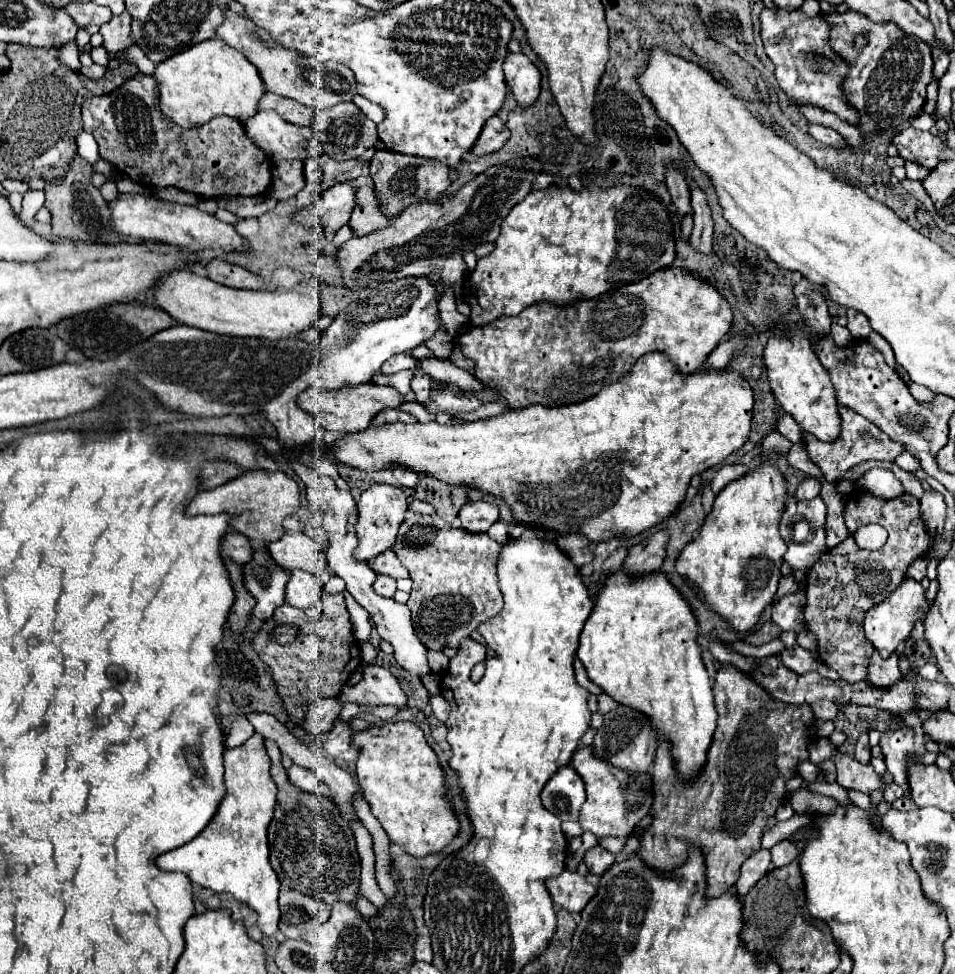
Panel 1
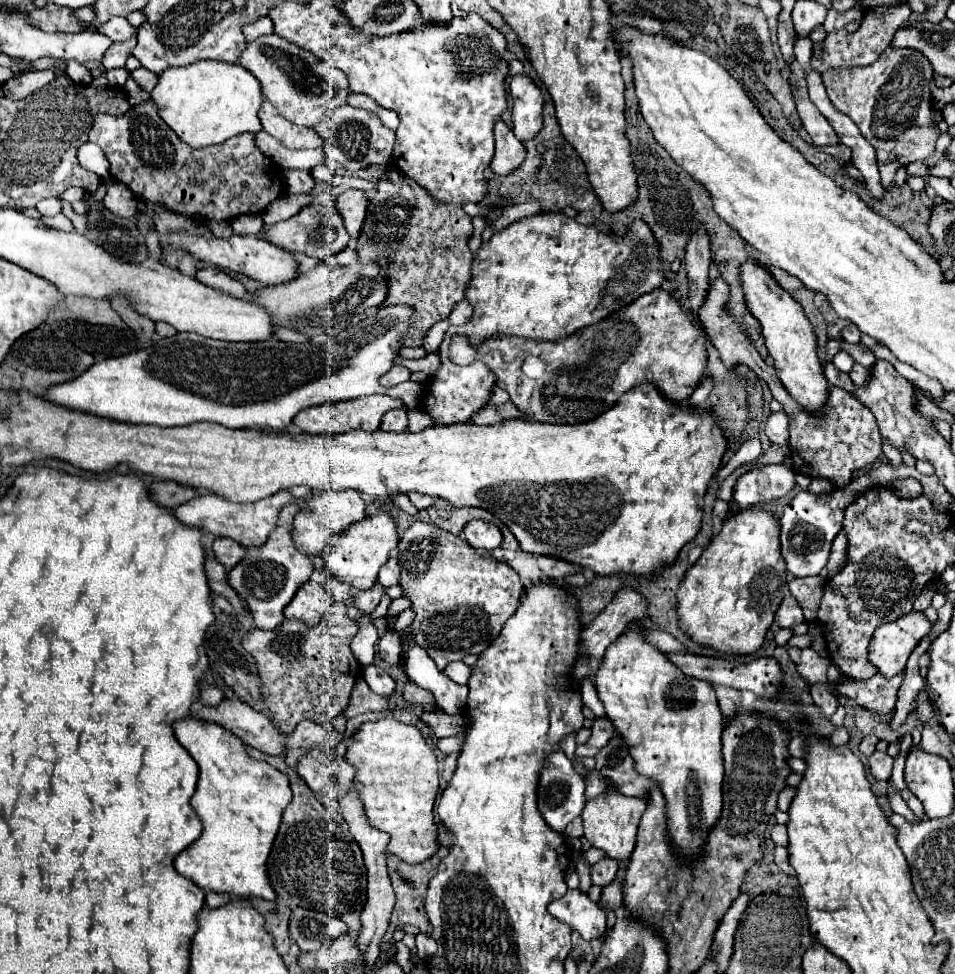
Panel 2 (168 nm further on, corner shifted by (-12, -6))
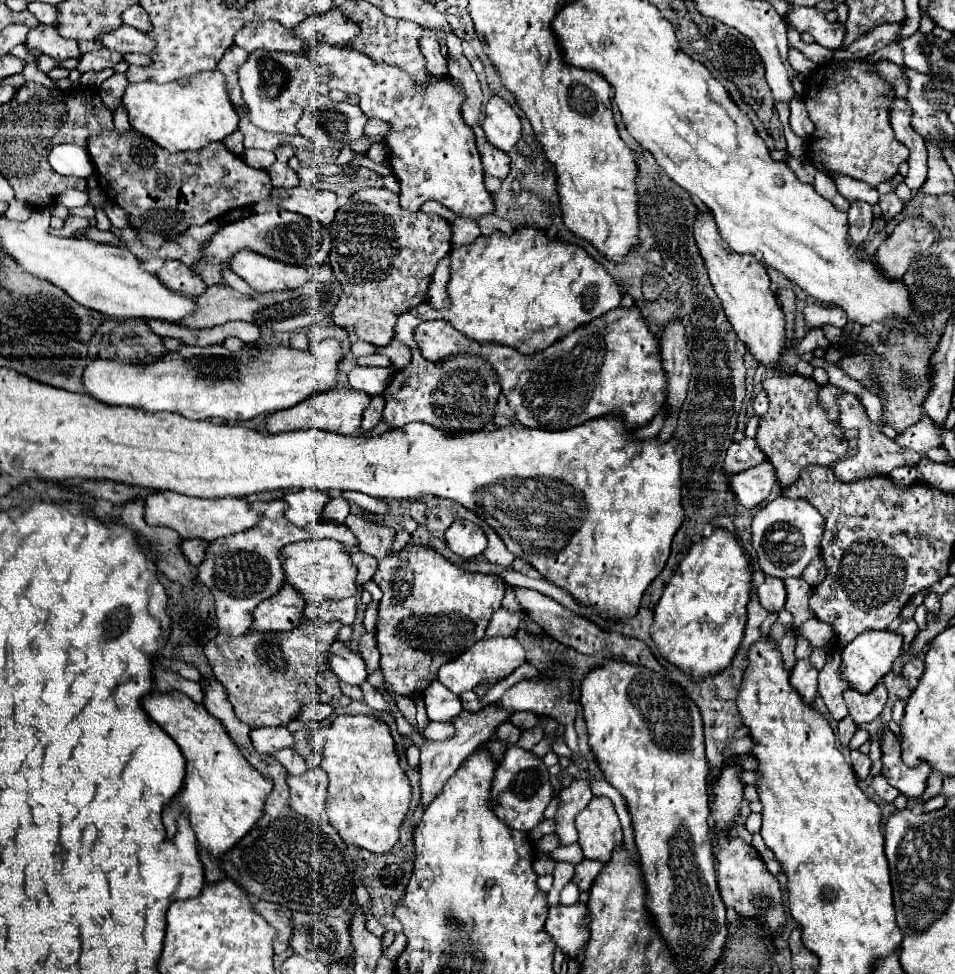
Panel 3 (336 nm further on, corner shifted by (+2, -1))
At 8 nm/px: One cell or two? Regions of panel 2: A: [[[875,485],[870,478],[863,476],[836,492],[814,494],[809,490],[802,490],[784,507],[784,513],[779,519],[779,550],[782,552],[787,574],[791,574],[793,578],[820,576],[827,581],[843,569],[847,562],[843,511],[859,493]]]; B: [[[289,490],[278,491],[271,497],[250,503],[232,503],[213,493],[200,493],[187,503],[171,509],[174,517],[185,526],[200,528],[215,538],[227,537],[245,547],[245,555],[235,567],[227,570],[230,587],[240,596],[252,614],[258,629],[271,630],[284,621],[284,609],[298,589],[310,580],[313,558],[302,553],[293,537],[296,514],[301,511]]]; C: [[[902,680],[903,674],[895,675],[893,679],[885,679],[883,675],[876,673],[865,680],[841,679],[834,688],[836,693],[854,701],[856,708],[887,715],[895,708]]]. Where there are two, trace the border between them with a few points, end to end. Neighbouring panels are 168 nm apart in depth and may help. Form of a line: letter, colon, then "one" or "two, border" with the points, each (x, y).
A: two, border (842, 532), (832, 540), (828, 558), (819, 575)
B: two, border (295, 503), (287, 503), (279, 511), (275, 526), (264, 542), (257, 546), (245, 547)
C: one

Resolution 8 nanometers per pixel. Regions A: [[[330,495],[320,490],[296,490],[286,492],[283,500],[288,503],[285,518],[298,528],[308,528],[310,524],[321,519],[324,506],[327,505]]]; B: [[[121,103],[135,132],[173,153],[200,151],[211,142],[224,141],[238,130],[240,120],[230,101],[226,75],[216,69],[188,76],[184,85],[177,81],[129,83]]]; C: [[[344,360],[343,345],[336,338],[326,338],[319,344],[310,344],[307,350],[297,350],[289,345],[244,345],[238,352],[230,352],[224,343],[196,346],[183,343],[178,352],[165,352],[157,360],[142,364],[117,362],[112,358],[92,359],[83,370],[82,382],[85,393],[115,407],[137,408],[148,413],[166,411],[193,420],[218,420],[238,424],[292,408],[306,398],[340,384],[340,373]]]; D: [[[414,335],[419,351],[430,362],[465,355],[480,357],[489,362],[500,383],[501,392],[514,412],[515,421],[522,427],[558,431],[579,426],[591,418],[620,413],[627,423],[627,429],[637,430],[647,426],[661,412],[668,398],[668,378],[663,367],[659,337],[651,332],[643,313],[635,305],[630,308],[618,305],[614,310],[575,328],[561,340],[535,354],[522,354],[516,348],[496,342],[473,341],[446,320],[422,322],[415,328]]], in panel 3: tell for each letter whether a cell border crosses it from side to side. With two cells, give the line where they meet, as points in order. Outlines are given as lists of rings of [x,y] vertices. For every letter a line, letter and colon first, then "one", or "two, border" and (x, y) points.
A: one
B: one
C: one
D: one

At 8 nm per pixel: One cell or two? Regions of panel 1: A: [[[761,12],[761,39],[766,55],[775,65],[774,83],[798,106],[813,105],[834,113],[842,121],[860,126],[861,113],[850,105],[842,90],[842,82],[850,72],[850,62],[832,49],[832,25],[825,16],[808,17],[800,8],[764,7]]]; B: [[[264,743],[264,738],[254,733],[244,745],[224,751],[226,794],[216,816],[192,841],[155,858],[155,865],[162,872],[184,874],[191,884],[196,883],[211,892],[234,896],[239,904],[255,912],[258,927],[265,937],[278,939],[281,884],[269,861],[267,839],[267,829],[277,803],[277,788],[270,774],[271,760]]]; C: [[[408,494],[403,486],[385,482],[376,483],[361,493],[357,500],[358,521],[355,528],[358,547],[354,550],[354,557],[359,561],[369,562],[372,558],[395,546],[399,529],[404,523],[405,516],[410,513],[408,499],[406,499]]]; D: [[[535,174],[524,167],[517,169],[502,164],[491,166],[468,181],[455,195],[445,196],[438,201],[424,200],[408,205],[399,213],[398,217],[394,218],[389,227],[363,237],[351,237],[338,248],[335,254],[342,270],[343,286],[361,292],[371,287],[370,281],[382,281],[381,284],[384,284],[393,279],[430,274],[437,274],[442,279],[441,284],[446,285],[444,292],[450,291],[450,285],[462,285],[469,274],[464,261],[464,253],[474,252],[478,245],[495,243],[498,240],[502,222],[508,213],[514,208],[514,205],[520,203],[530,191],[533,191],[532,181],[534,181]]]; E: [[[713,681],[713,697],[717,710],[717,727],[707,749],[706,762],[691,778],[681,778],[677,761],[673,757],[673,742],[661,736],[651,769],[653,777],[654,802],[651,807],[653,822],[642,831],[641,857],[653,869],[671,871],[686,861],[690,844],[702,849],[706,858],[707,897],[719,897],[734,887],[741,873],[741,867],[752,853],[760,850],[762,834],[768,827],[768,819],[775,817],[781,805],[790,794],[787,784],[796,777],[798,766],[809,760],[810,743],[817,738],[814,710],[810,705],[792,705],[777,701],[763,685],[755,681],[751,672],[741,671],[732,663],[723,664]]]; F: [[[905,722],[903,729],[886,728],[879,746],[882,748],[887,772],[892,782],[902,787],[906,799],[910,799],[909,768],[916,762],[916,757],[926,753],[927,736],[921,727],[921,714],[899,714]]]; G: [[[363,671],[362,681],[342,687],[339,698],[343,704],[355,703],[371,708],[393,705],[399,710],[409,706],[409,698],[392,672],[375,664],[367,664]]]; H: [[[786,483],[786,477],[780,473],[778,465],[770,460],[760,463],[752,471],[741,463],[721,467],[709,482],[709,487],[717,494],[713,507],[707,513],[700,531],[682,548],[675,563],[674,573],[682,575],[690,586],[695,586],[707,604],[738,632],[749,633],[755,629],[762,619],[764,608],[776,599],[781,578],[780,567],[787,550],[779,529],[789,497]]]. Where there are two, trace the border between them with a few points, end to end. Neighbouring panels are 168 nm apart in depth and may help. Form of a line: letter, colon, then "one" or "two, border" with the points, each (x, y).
A: one
B: one
C: one
D: one
E: one
F: one
G: one
H: two, border (748, 469), (733, 480), (717, 494)

